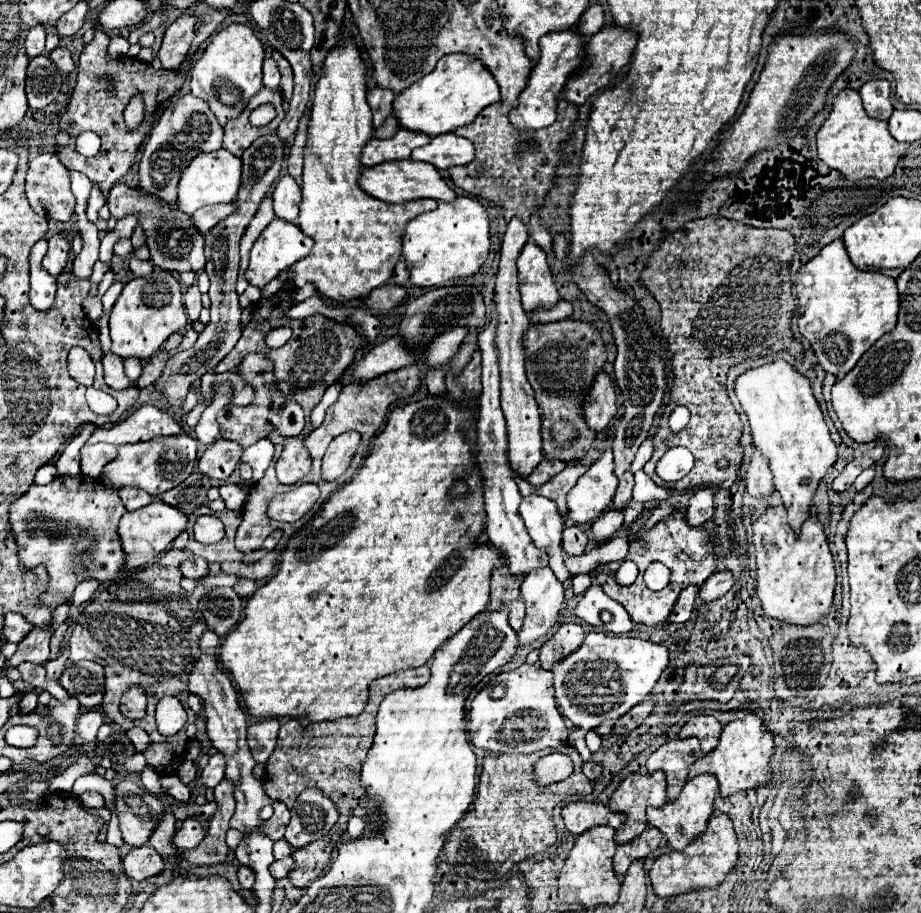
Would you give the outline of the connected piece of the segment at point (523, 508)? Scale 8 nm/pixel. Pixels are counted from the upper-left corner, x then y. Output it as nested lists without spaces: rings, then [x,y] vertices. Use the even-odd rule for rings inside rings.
[[[540,495],[524,497],[518,511],[532,541],[538,545],[538,549],[548,553],[550,569],[554,571],[554,575],[560,581],[566,581],[570,573],[562,563],[562,531],[568,525],[568,517],[558,511],[554,501]]]

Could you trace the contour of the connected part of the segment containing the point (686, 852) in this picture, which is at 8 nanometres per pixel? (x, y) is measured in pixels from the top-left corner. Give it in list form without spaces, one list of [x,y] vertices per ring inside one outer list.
[[[714,813],[708,821],[708,829],[700,837],[696,837],[696,841],[690,841],[682,851],[664,853],[654,861],[650,869],[650,881],[654,893],[660,897],[668,897],[692,889],[716,887],[734,867],[736,857],[738,857],[738,843],[736,843],[736,833],[732,829],[732,821],[728,819],[726,813]]]

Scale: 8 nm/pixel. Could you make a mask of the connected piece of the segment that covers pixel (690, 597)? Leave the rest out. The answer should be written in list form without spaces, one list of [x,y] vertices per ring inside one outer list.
[[[696,585],[686,587],[680,593],[678,601],[674,603],[674,609],[672,609],[670,617],[668,617],[668,623],[684,623],[684,621],[688,621],[692,609],[694,609],[694,603],[696,603],[696,595],[698,595],[698,587]]]

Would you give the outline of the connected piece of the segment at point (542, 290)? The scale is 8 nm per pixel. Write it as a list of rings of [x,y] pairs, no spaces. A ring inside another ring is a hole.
[[[528,241],[516,263],[524,309],[530,313],[538,307],[552,307],[558,301],[558,291],[548,267],[546,253],[536,243]]]

